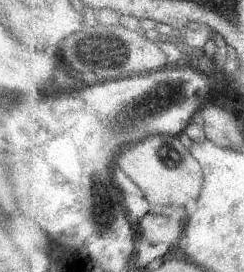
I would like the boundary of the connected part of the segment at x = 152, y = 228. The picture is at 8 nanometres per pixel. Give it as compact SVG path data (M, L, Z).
M148 213L144 219L140 221L142 225L142 235L152 244L168 243L172 247L172 243L176 243L182 235L184 235L184 225L172 217L166 215L156 215L156 213Z

